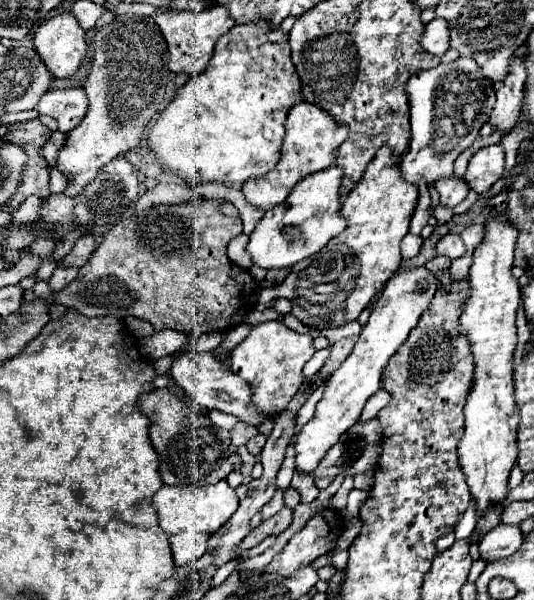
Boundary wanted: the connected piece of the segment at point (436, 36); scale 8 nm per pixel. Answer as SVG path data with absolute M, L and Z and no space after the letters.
M436 17L426 25L426 31L422 35L422 47L432 55L442 57L450 47L448 39L450 39L450 29L446 21L442 21L442 17Z

